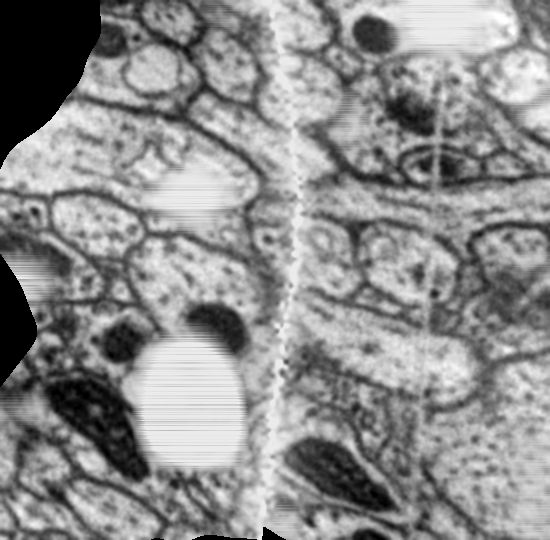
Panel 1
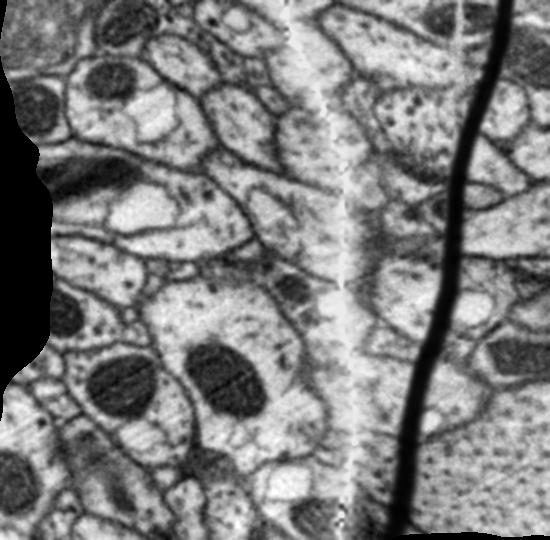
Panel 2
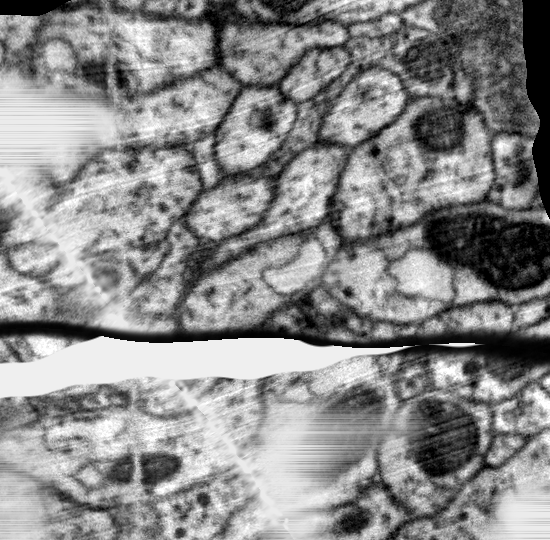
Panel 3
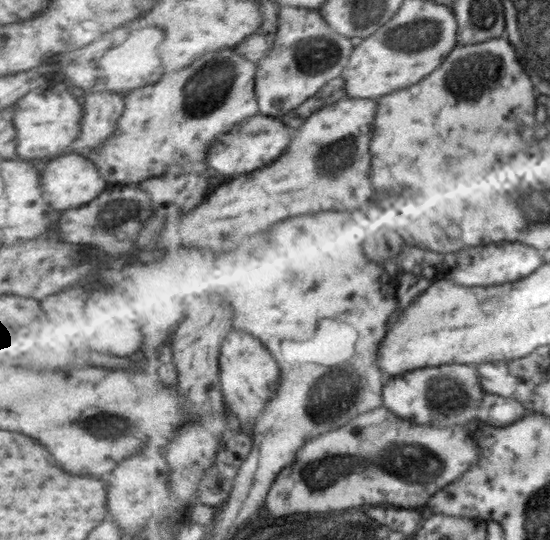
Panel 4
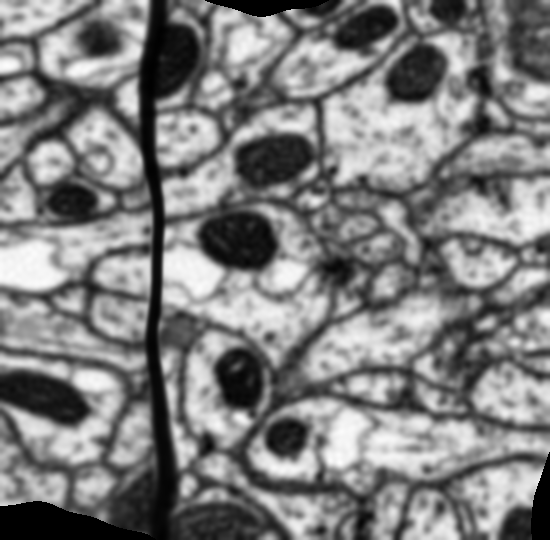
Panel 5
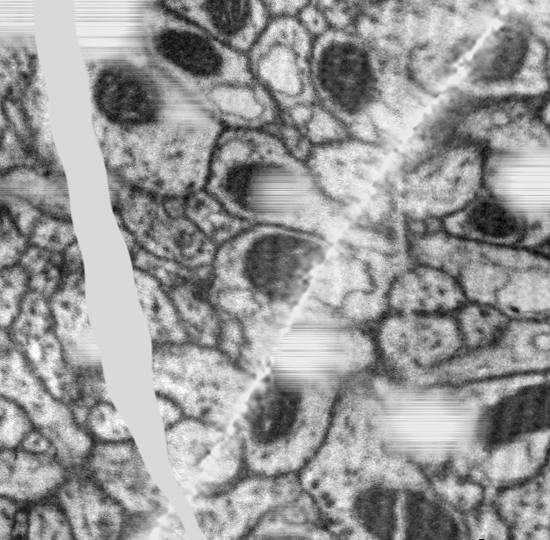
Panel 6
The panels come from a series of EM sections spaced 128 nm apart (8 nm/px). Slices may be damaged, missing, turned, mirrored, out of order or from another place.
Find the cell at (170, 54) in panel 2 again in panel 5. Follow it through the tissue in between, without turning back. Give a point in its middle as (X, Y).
(358, 41)

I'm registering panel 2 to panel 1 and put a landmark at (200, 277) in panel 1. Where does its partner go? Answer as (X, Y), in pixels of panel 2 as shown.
(203, 322)

